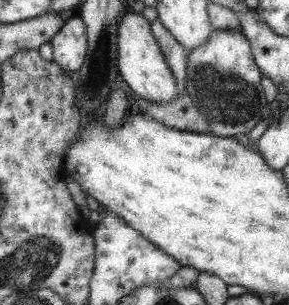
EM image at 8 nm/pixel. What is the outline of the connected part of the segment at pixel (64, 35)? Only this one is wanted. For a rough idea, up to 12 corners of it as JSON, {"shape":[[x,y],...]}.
{"shape":[[67,19],[49,42],[53,62],[70,75],[81,69],[86,24]]}

